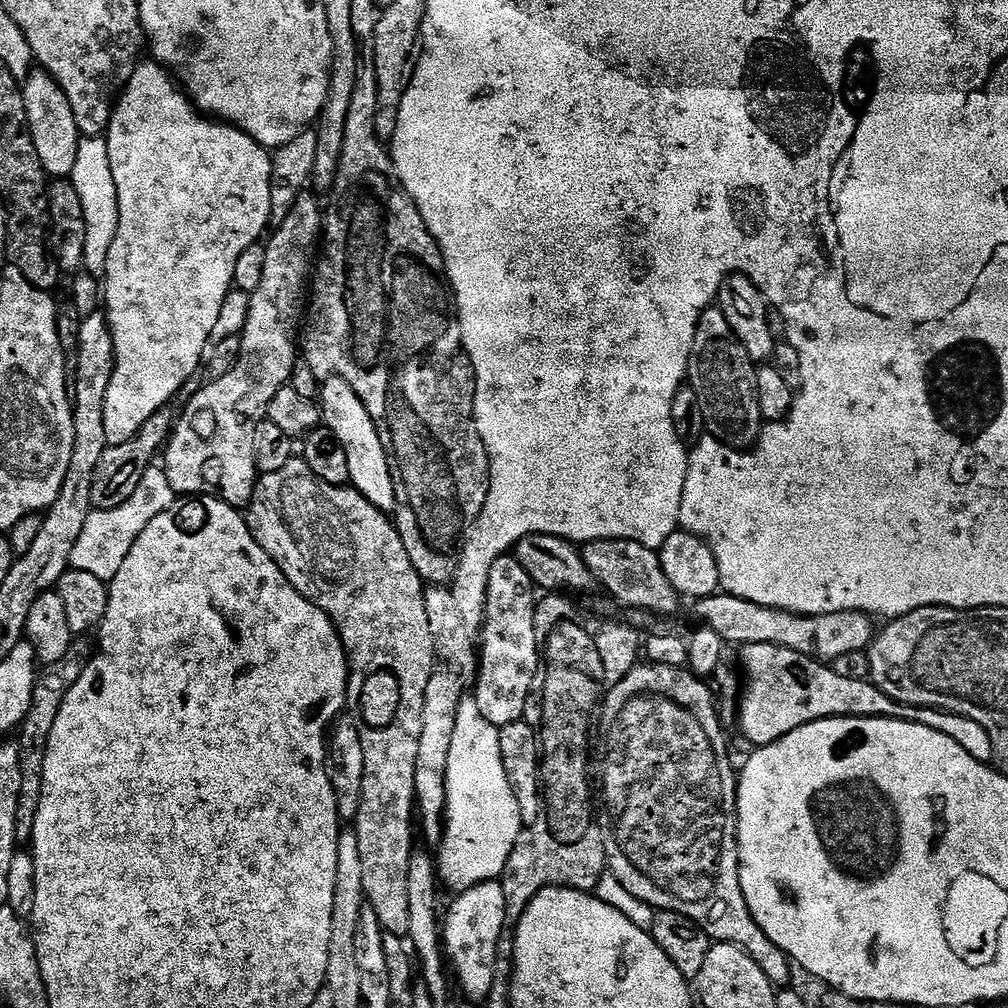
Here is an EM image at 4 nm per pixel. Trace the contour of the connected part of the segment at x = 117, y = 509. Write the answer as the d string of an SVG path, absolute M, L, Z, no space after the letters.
M149 466L138 482L138 490L122 502L122 506L114 506L114 510L93 510L86 518L86 526L78 538L72 551L72 568L82 570L86 574L94 574L94 578L110 582L118 574L126 554L134 546L134 542L146 530L146 526L158 514L172 505L174 493L164 479L164 470L160 466Z

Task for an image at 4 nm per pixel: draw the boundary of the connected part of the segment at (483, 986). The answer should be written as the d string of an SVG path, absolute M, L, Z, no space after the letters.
M487 880L475 884L465 892L455 897L456 901L448 908L448 917L442 920L442 948L450 961L450 968L456 971L456 980L460 988L476 1002L483 1002L490 994L490 986L494 986L494 970L496 969L496 955L498 954L498 938L508 924L506 918L506 894L500 880Z

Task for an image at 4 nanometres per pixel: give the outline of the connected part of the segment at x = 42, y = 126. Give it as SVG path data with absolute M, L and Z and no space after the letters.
M43 70L31 71L23 81L22 91L26 102L28 132L32 135L34 150L38 150L38 158L45 173L52 178L71 177L74 162L77 161L81 135L78 122L74 122L74 110L70 110L66 94L56 85L56 79Z

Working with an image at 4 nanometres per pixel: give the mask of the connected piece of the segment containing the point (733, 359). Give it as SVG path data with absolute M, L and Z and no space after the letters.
M705 308L696 324L686 384L698 398L707 435L729 446L748 446L760 439L762 417L756 393L756 370L757 365L733 338L722 309Z

